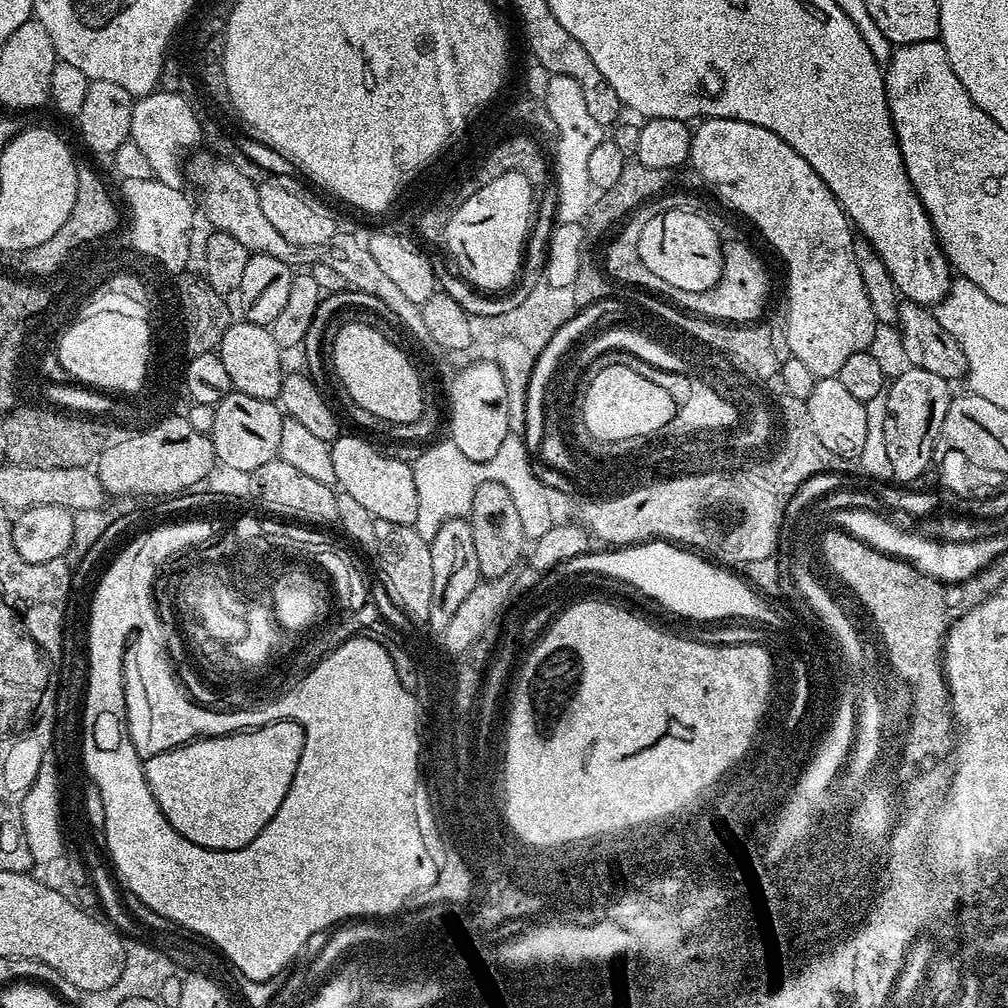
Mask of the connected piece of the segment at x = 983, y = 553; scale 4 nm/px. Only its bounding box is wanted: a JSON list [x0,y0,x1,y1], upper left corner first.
[830,506,1004,582]

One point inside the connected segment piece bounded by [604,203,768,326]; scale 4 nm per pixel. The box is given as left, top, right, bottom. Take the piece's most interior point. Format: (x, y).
(741, 293)

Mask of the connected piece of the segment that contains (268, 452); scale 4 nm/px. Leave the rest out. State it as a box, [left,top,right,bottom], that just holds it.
[210,390,286,474]

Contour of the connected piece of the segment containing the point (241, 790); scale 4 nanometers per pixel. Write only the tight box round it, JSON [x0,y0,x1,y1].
[143,720,304,852]

